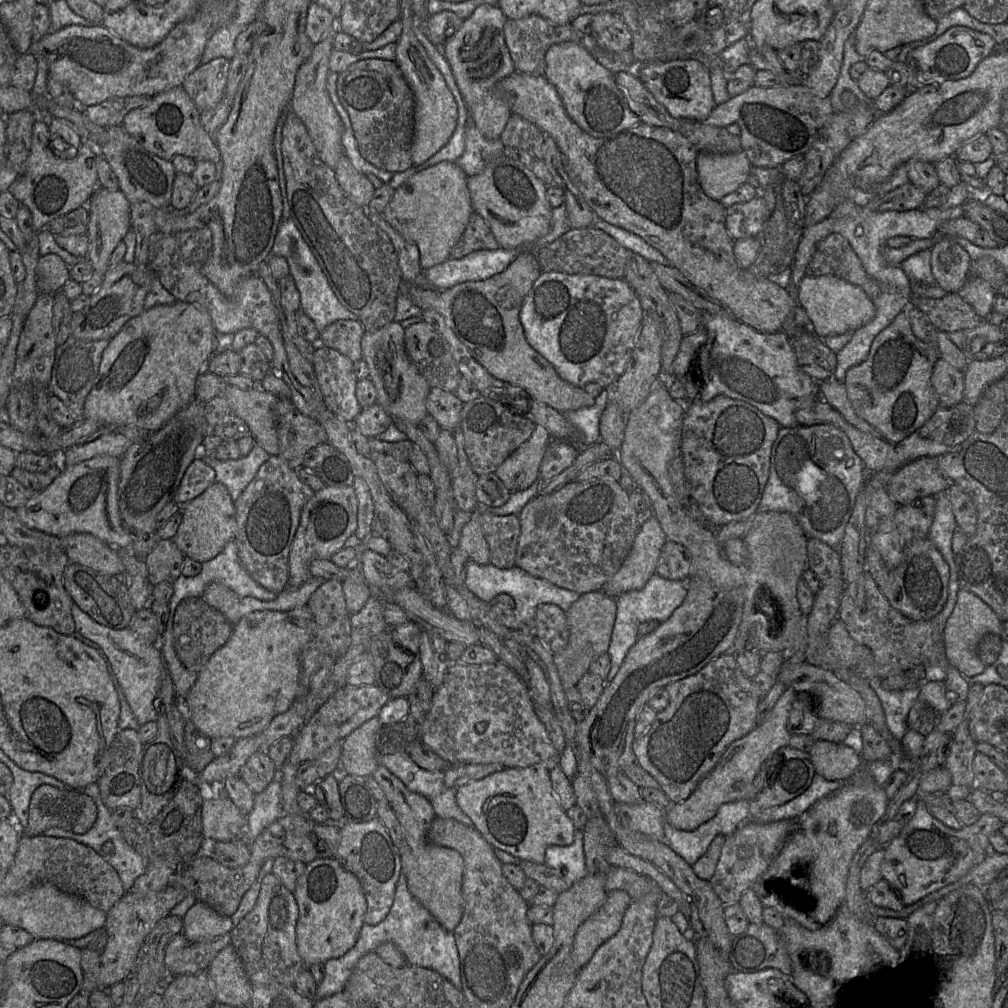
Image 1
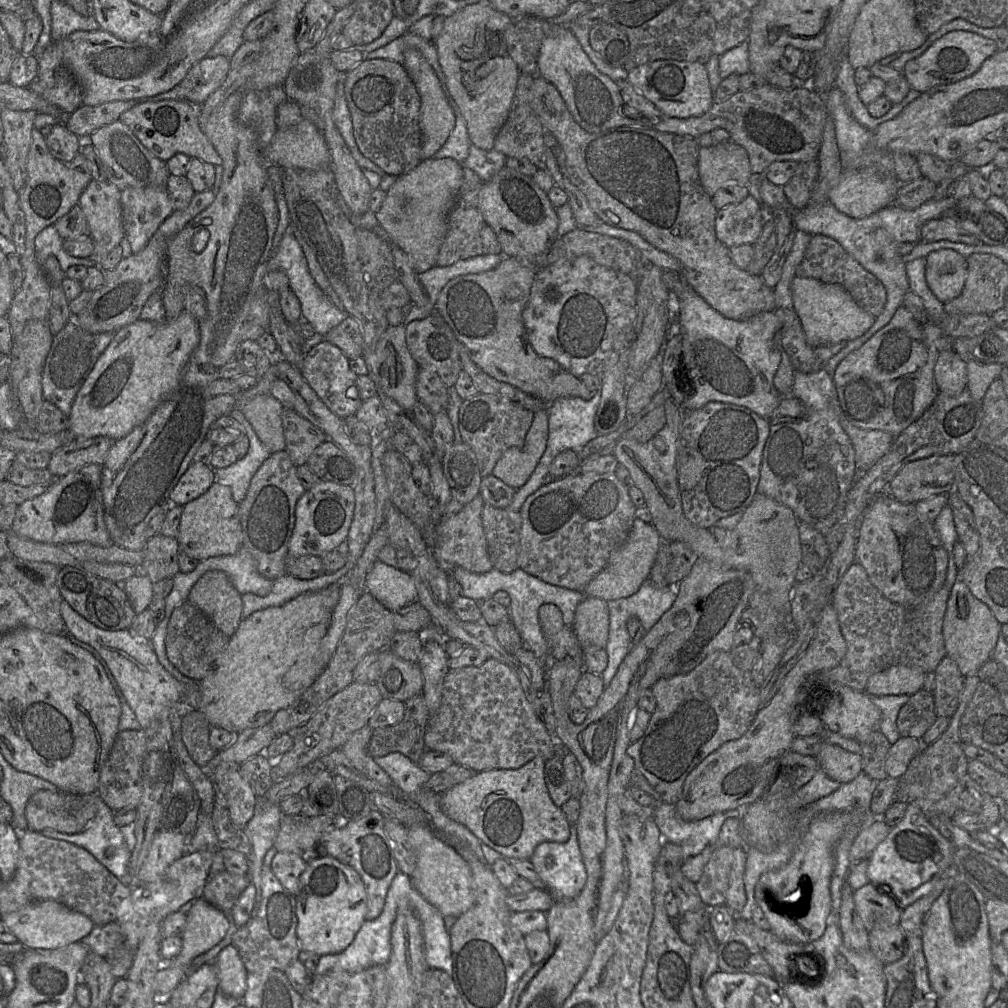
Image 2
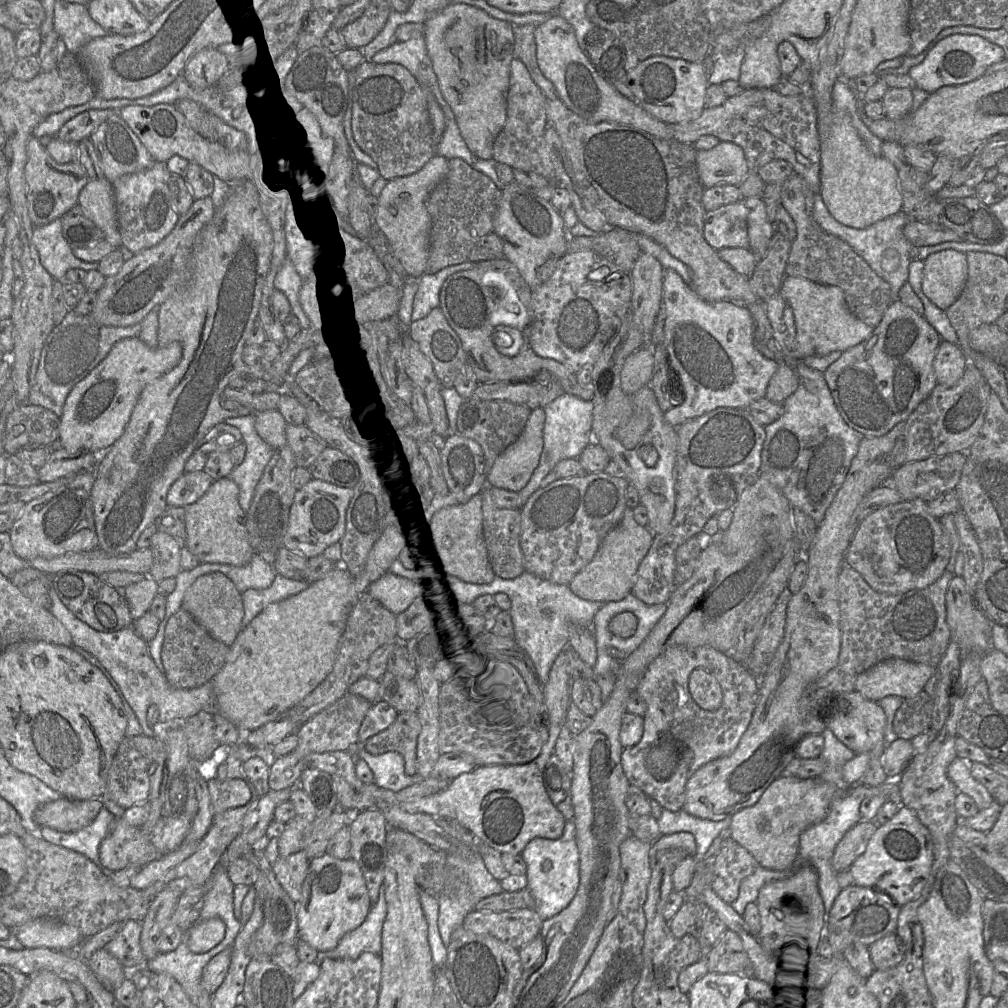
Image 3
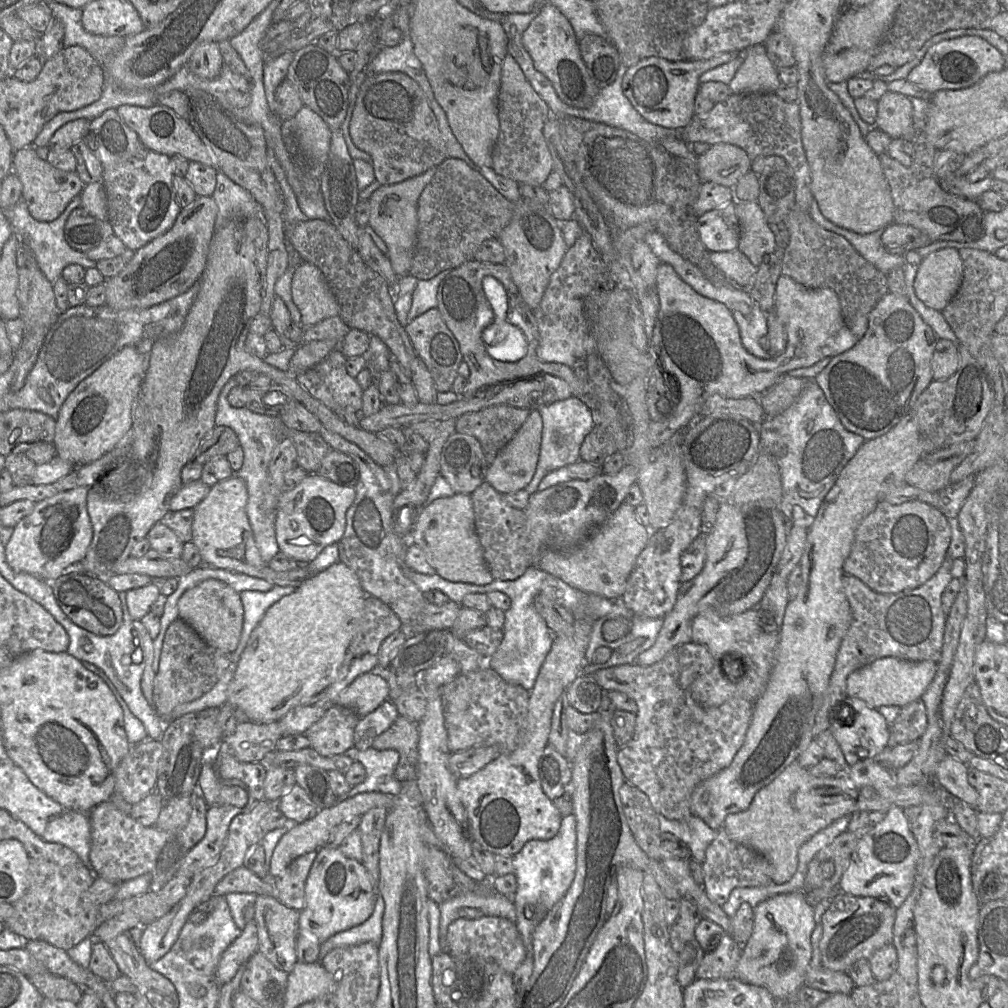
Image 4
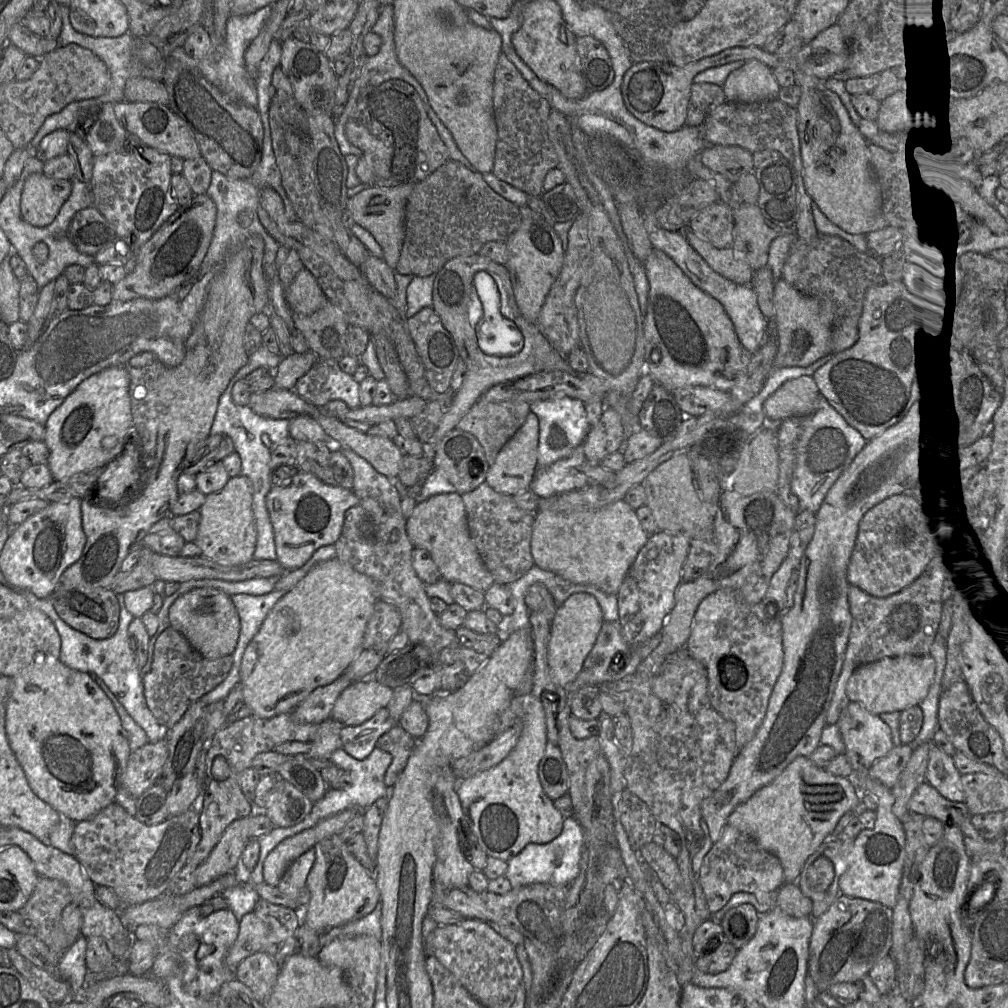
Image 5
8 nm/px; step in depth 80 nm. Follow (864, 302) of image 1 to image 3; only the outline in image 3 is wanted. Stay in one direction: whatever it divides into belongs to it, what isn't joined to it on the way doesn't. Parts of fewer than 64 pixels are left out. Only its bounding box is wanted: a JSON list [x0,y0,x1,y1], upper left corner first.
[779,275,874,361]

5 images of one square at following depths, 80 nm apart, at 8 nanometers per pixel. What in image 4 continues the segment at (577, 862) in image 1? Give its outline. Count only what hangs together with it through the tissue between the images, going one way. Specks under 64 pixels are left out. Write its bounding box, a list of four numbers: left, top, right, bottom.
[512,815,577,957]

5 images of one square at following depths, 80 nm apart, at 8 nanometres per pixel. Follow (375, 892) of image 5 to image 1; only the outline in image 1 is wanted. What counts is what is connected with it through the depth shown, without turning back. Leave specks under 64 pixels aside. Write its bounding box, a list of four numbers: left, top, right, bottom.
[294,857,367,967]

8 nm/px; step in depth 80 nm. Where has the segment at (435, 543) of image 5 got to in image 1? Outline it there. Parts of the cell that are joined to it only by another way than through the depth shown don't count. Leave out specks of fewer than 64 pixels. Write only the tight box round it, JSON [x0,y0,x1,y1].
[455,510,490,564]

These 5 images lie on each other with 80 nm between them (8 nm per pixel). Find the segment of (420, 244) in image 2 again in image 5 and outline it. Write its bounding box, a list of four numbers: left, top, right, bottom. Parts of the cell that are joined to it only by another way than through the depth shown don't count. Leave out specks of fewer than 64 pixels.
[348,183,416,270]

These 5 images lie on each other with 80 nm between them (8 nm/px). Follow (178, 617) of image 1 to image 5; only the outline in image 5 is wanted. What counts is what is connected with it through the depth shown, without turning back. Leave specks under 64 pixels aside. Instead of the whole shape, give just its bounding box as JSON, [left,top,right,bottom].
[142,627,232,729]

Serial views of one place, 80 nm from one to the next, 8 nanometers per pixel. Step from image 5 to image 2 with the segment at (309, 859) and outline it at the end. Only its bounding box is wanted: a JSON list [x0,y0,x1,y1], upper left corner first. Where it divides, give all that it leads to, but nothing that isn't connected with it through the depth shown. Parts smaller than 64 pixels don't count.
[271,852,308,898]

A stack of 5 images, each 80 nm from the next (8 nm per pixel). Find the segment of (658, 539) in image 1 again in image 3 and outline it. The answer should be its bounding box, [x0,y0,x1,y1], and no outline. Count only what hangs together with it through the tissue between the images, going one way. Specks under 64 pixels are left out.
[569,507,653,603]

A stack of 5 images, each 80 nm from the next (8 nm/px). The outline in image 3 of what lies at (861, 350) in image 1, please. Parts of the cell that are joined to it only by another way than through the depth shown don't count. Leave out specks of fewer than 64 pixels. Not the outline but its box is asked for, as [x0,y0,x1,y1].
[812,190,912,301]

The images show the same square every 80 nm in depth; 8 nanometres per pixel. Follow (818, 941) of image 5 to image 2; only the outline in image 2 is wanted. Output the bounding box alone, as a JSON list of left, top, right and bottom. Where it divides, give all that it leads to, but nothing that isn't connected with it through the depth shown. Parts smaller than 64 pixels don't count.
[853,883,903,932]

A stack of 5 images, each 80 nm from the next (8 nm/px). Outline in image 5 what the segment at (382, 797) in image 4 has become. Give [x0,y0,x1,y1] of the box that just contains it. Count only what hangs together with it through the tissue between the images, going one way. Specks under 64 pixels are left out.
[263,808,364,887]

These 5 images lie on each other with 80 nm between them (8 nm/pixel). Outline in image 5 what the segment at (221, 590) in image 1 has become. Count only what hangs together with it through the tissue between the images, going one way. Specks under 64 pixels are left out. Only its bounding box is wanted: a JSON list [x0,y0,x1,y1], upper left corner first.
[169,588,240,659]

